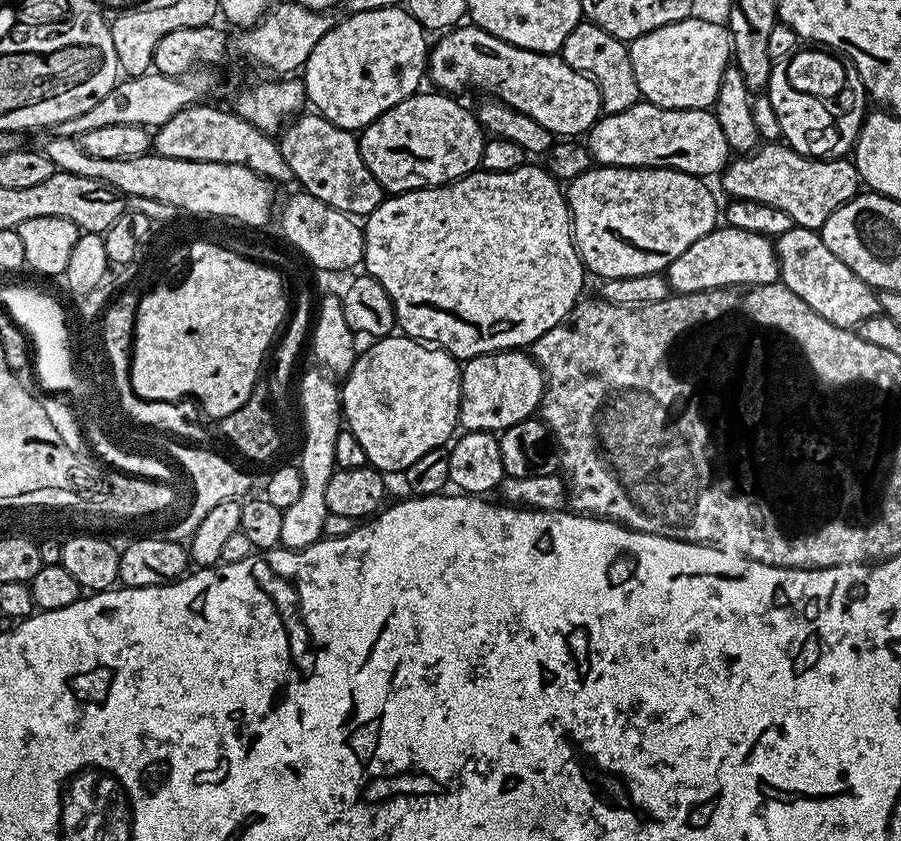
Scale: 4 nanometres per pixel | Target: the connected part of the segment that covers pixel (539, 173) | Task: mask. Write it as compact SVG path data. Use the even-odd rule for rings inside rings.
M525 162L518 170L505 172L477 170L439 188L419 188L413 192L389 195L378 206L378 210L374 210L366 217L362 227L364 229L363 271L373 276L392 300L399 331L414 340L443 348L460 362L472 360L476 356L484 356L487 352L520 350L525 346L531 346L538 337L546 334L546 330L568 319L572 309L581 299L580 291L584 288L586 269L584 263L580 261L576 239L572 237L572 215L568 209L565 189L561 181L548 173L547 167L535 168L532 162Z

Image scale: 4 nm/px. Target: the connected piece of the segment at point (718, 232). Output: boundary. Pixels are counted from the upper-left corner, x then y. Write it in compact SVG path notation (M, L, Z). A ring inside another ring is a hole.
M717 226L713 228L710 234L706 234L702 238L698 238L698 242L694 242L694 246L690 246L690 250L685 250L682 254L678 254L678 258L674 258L674 262L666 269L668 278L668 287L673 293L682 292L709 292L712 288L736 288L737 286L751 286L753 284L775 284L780 278L780 263L776 257L776 245L769 237L762 234L750 234L750 230L738 230L737 228L729 228L727 226Z

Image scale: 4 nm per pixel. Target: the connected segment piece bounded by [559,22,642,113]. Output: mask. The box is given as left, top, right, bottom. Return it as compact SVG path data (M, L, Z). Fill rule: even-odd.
M582 22L566 34L566 42L561 46L559 55L576 72L582 72L598 86L600 107L605 113L630 110L630 106L641 103L638 82L634 79L634 66L630 66L628 44L606 34L593 24Z

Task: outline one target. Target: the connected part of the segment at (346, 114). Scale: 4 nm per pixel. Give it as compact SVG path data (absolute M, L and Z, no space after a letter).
M397 6L394 8L383 8L382 10L366 10L365 12L353 12L345 15L345 20L333 23L332 29L310 50L310 58L305 62L302 69L302 79L304 82L304 95L309 105L313 104L315 111L321 116L325 116L331 124L344 128L348 132L355 133L357 130L363 130L368 125L373 124L380 115L386 110L390 110L398 102L402 102L408 96L416 95L421 87L420 79L425 79L428 58L430 55L430 40L426 35L424 27L413 18L407 10L407 7Z

